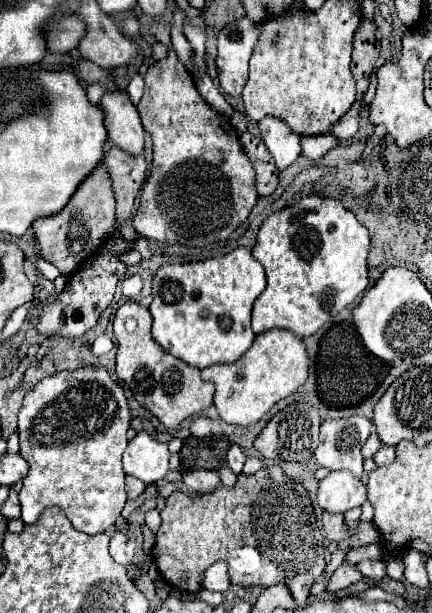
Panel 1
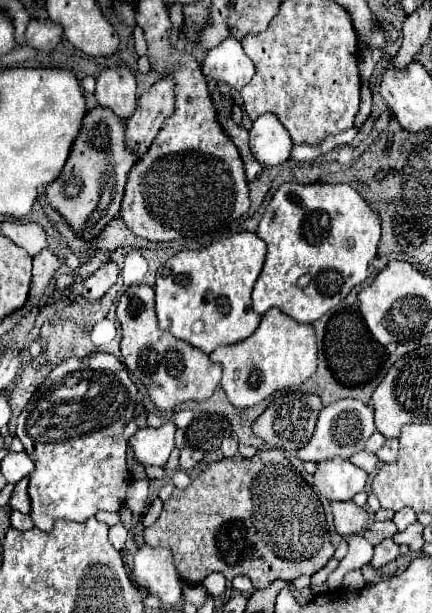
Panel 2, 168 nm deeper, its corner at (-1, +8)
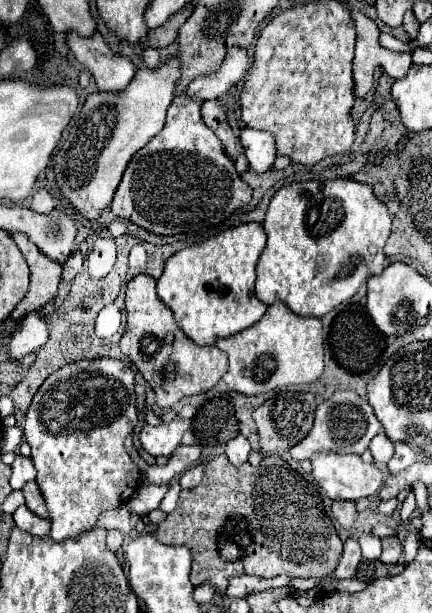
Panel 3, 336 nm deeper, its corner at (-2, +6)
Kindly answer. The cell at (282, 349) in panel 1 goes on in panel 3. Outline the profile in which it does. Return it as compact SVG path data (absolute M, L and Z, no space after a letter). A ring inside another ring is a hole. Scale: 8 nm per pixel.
M275 300L267 312L263 314L263 318L253 324L251 328L245 328L245 332L239 332L239 336L227 336L223 340L217 342L217 348L221 348L223 352L227 352L229 356L229 370L223 376L223 380L227 382L227 386L235 392L247 394L247 396L255 396L255 394L263 394L281 386L289 386L289 384L309 384L315 382L321 374L323 374L323 326L321 326L321 318L305 318L299 314L293 314L291 308L287 308L287 304L283 304L281 300Z

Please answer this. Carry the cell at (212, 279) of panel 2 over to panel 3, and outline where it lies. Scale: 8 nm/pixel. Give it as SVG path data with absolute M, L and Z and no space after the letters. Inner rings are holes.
M257 222L233 226L201 244L175 252L157 280L159 298L173 310L183 332L199 346L233 336L265 314L267 306L255 298L255 266L265 248L265 230Z

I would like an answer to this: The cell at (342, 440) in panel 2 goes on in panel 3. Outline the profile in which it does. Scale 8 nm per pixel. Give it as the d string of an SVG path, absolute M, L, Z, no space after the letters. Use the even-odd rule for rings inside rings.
M343 390L335 392L331 398L327 398L323 404L315 410L315 422L307 438L303 438L299 444L295 444L289 452L295 460L311 458L315 452L327 450L327 452L349 452L349 454L363 454L369 446L371 438L379 434L381 422L377 420L373 408L369 406L367 398L361 398L357 392Z

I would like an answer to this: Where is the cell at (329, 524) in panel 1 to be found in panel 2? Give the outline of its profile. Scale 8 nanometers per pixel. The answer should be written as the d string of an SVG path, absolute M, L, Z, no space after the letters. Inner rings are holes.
M332 502L332 514L334 514L334 528L336 532L346 538L352 534L358 534L370 526L370 516L364 508L350 502Z

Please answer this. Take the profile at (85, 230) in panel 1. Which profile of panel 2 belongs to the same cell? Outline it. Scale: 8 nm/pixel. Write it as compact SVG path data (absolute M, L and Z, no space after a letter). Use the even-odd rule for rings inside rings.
M100 106L92 108L84 118L84 126L72 146L60 178L46 188L46 202L82 240L94 240L120 212L126 178L134 166L134 156L124 142L124 130L126 124L118 120L112 110Z

